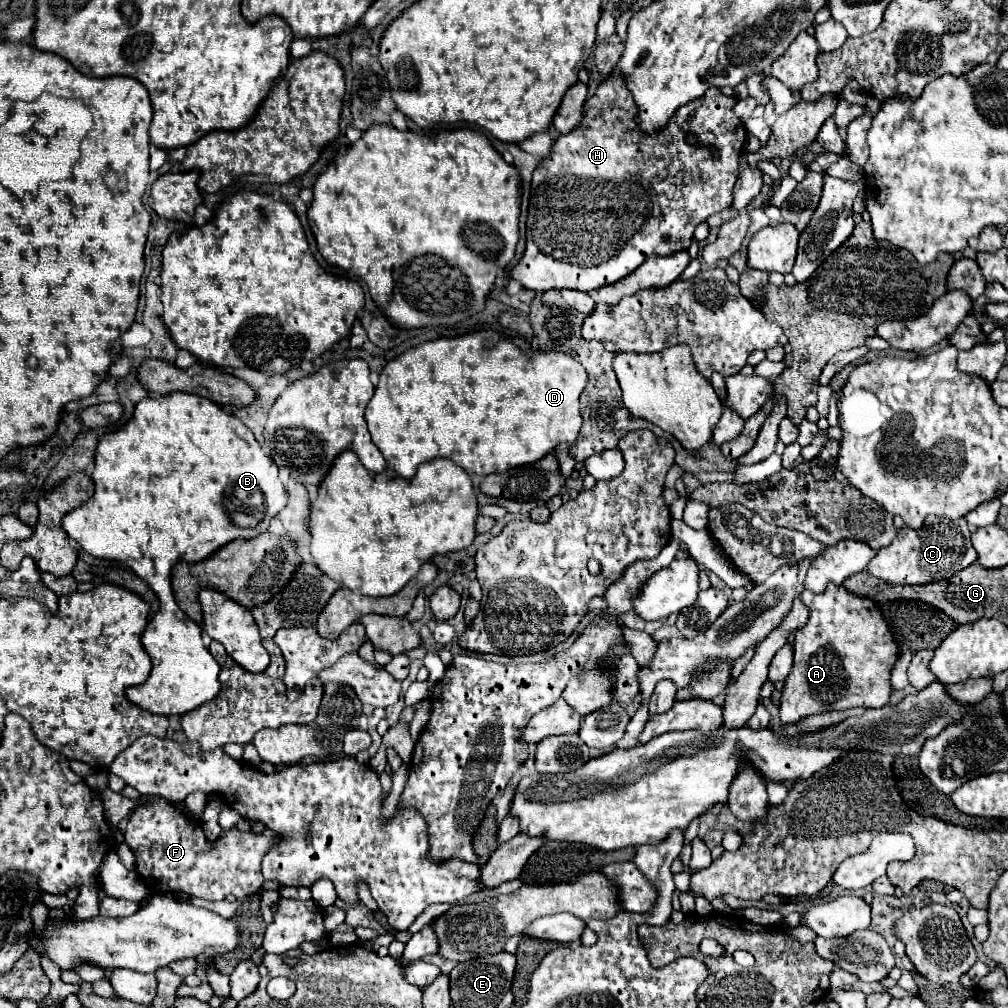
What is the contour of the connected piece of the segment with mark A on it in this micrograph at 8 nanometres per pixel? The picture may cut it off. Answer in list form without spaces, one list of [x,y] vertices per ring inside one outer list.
[[[829,584],[823,594],[813,594],[805,590],[801,594],[801,600],[805,600],[805,606],[809,608],[809,620],[805,622],[805,628],[797,628],[795,632],[795,662],[791,674],[785,678],[783,694],[779,700],[781,726],[797,724],[801,718],[813,714],[835,710],[843,712],[851,708],[883,708],[885,704],[889,704],[889,674],[899,656],[899,650],[889,632],[889,626],[879,612],[879,606],[873,604],[873,600],[855,596],[853,592],[837,584]]]

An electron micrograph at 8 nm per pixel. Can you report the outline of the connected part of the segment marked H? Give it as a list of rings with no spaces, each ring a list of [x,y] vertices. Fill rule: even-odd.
[[[613,74],[607,78],[585,102],[581,124],[569,134],[561,134],[549,156],[543,158],[533,172],[525,232],[527,246],[509,276],[533,292],[551,288],[589,292],[625,278],[649,256],[687,250],[695,226],[705,222],[707,216],[729,208],[733,202],[733,186],[739,174],[737,158],[745,148],[747,136],[743,122],[733,114],[735,102],[735,96],[725,96],[719,88],[711,88],[705,96],[681,106],[669,126],[659,134],[647,136],[635,124],[635,102],[621,76]],[[689,134],[693,134],[701,146],[689,144]],[[709,146],[717,148],[719,160],[711,158]]]

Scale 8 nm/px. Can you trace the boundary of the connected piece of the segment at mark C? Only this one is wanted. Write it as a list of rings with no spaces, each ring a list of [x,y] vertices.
[[[929,516],[925,526],[919,530],[901,528],[895,540],[877,552],[867,570],[875,578],[881,578],[889,584],[927,584],[945,580],[971,566],[975,560],[977,552],[971,546],[971,534],[965,518],[949,520],[943,516]]]

